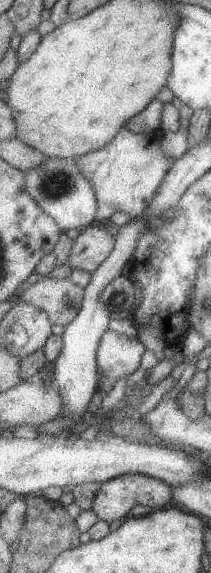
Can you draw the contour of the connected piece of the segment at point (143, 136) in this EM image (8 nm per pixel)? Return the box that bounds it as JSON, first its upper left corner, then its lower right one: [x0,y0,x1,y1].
[74,103,179,223]

